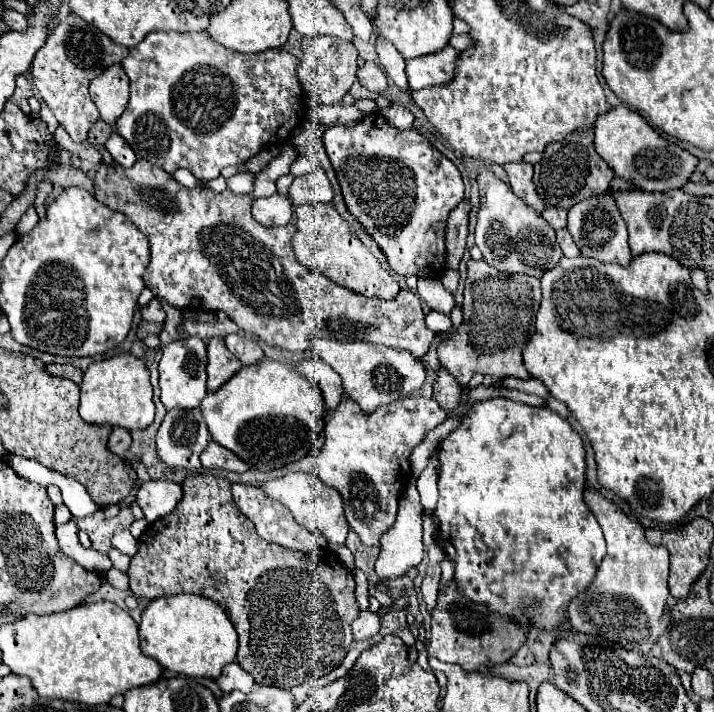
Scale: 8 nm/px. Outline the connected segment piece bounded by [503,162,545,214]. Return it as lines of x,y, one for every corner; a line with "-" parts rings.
509,162
503,166
503,170
507,172
507,178
509,178
509,184
513,188
513,192
517,194
517,198
521,198
527,206
533,206
533,210
537,210
539,214
543,212
543,202
539,200
537,192
535,192
535,186
531,182
533,178
533,166
527,164
527,162

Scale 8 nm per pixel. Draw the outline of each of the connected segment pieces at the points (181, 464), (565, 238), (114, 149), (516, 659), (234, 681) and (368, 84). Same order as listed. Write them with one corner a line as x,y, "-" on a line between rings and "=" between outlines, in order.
169,410
157,432
157,456
169,468
201,472
199,456
209,444
201,410
=
557,230
557,242
559,242
561,250
563,250
563,256
567,256
567,258
581,256
579,248
575,246
575,242
573,242
573,238
571,238
571,234
567,230
=
113,134
107,142
105,142
105,148
109,150
109,154
113,156
113,160
117,164
121,164
123,168
129,168
137,162
135,158
135,152
129,148
129,144
119,136
119,134
=
521,646
521,648
515,652
515,656
511,658
511,662
513,662
513,664
517,664
517,666
533,664
533,654
529,652
529,648
527,648
527,646
=
231,662
229,666
225,666
223,674
217,678
217,684
223,692
231,692
231,690
241,690
245,694
249,694
253,690
255,680
237,664
=
365,62
365,66
357,70
357,78
371,92
383,94
387,90
387,76
375,62

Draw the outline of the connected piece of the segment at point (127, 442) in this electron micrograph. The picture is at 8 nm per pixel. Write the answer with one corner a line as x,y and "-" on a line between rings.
113,428
113,434
109,438
107,448
109,448
109,452
123,458
125,452
131,448
131,434
127,430
123,430
123,428

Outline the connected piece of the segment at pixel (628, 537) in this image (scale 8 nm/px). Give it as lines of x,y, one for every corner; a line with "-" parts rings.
585,490
585,502
605,534
607,556
587,592
571,600
569,622
577,632
603,636
627,650
649,654
669,626
669,554
665,546
651,546
645,540
645,528
599,492

